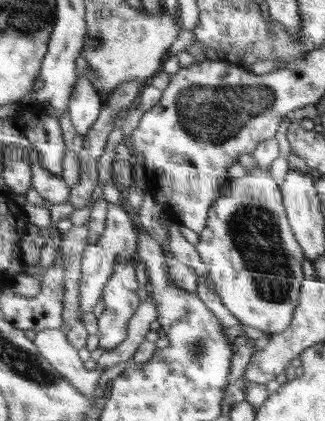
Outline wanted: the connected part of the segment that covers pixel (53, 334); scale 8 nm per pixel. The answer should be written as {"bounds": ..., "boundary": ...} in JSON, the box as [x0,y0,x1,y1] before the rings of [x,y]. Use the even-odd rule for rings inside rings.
{"bounds":[33,329,102,399],"boundary":[[[47,329],[39,331],[33,343],[38,351],[73,385],[79,392],[96,399],[93,393],[102,368],[92,368],[84,364],[78,357],[78,350],[68,341],[66,334],[61,329]]]}

